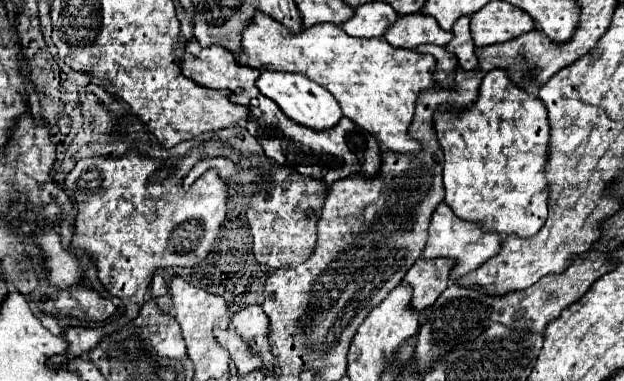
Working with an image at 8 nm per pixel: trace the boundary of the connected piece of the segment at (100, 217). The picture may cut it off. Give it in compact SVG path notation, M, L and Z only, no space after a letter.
M130 151L124 157L80 159L64 181L78 205L74 243L80 243L80 247L88 247L88 255L98 269L98 279L102 281L102 285L112 295L116 295L126 309L136 311L142 309L152 275L158 269L166 267L200 265L212 251L222 219L226 219L226 185L218 177L218 171L206 171L194 181L194 187L190 191L182 191L182 187L178 187L178 179L182 179L182 173L178 171L174 173L174 179L166 183L148 183L146 179L156 169L158 163L142 157L138 151Z

